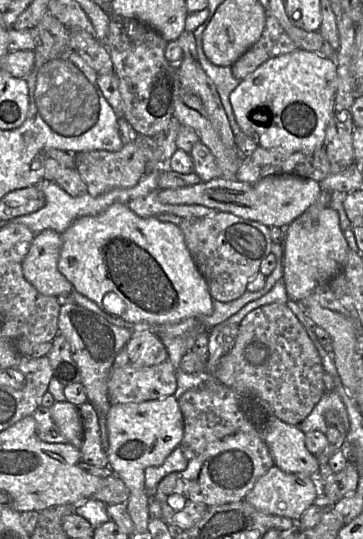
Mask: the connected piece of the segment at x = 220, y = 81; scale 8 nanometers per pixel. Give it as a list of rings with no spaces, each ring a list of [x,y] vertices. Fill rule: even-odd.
[[[206,20],[192,32],[196,42],[197,58],[203,70],[214,82],[222,105],[228,117],[231,129],[234,135],[237,135],[241,132],[241,129],[235,119],[229,100],[229,95],[238,86],[241,80],[233,76],[231,67],[217,66],[209,61],[205,56],[202,46],[202,34],[209,21],[210,20]]]

